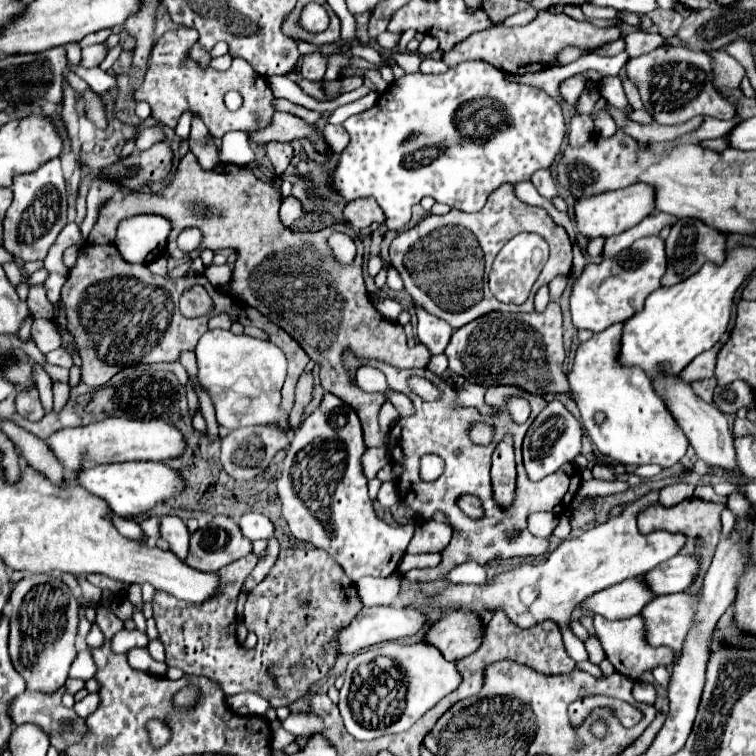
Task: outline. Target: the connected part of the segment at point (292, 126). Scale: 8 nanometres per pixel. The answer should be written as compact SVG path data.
M274 113L268 127L248 133L248 139L254 143L270 143L270 137L274 139L276 137L282 137L282 139L284 137L308 137L316 145L316 149L322 149L320 145L322 137L316 133L316 129L312 125L306 125L302 119L290 113Z

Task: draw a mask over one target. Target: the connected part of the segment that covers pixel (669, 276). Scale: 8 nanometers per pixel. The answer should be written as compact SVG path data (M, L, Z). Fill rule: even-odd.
M682 217L672 225L672 231L666 239L666 253L668 253L668 269L666 269L666 275L662 277L662 285L670 287L670 285L676 285L676 283L688 279L706 261L724 263L724 259L726 259L726 233L716 231L714 227L706 225L700 219Z

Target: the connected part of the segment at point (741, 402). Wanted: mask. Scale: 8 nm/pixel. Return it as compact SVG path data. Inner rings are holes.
M732 381L726 387L714 389L714 401L712 401L722 413L736 413L742 407L748 407L752 403L752 389L744 381Z

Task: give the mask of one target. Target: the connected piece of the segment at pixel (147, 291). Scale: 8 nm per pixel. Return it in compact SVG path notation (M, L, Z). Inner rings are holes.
M84 245L80 249L76 265L62 287L62 301L68 315L68 331L74 335L80 357L82 357L82 383L88 387L102 387L120 369L138 363L174 363L180 359L182 351L194 351L198 339L204 335L207 319L200 317L196 323L184 319L178 311L178 299L184 289L200 284L199 276L186 275L178 279L160 277L146 273L146 265L126 263L114 245Z

